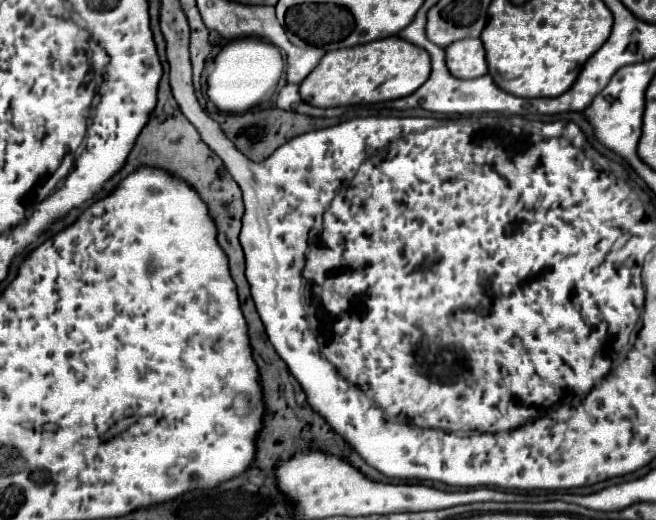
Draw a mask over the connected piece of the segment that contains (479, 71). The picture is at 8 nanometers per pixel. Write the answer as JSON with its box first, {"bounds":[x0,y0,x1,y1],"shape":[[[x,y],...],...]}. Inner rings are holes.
{"bounds":[446,39,488,79],"shape":[[[464,39],[446,47],[446,65],[458,79],[474,79],[488,73],[486,51],[480,39]]]}

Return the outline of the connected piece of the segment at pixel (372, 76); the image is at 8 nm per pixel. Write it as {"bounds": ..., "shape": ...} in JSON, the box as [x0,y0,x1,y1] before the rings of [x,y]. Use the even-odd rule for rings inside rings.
{"bounds":[300,37,430,107],"shape":[[[384,37],[366,45],[328,51],[320,65],[300,83],[300,95],[314,107],[380,103],[414,93],[430,75],[430,57],[402,37]]]}

